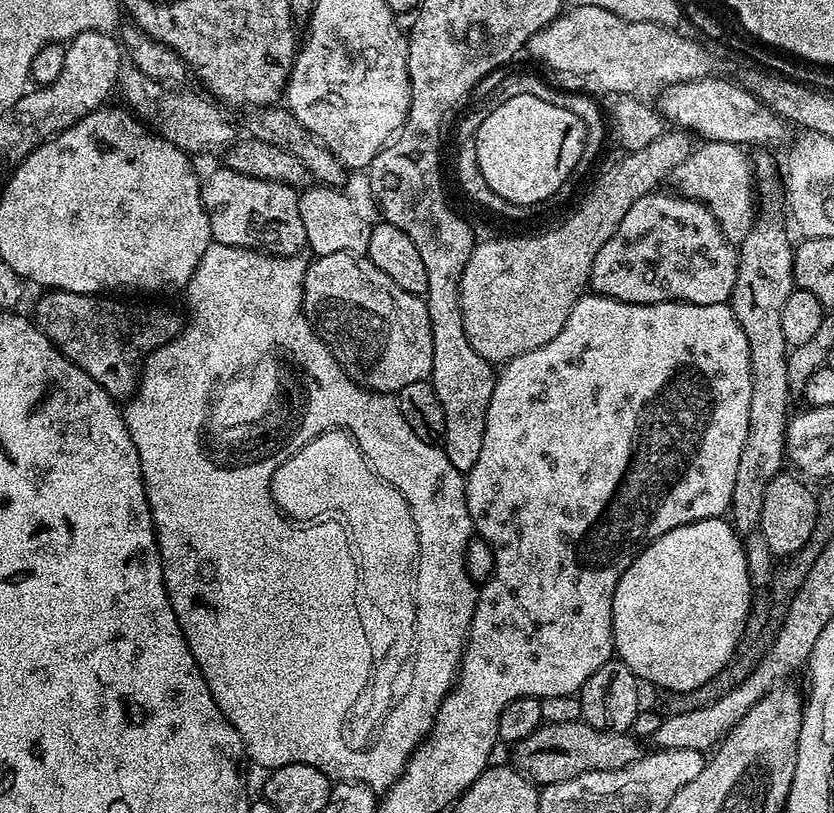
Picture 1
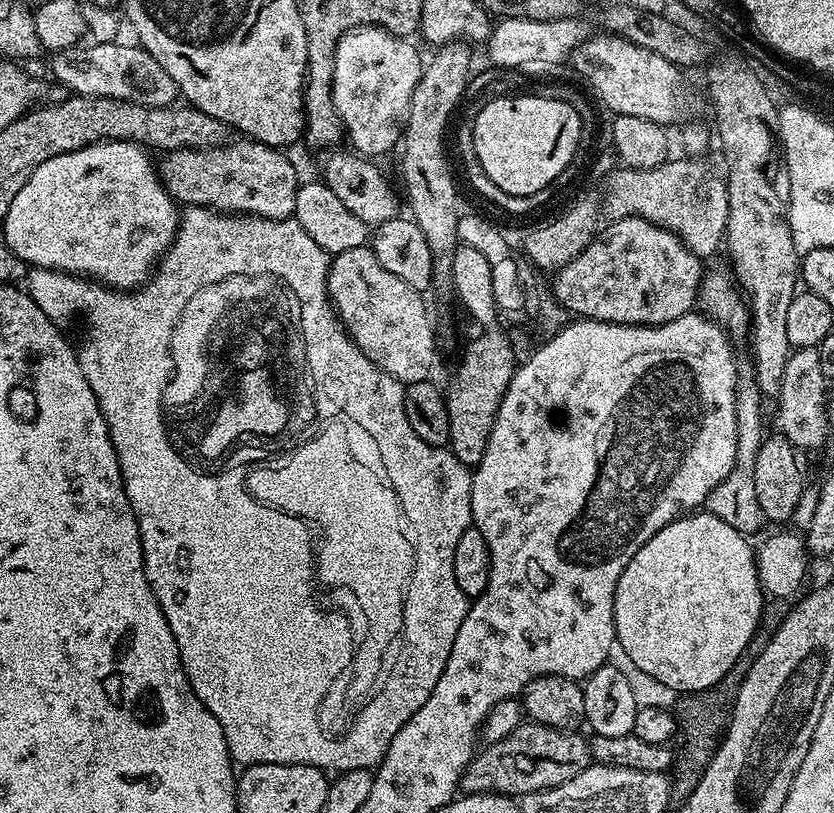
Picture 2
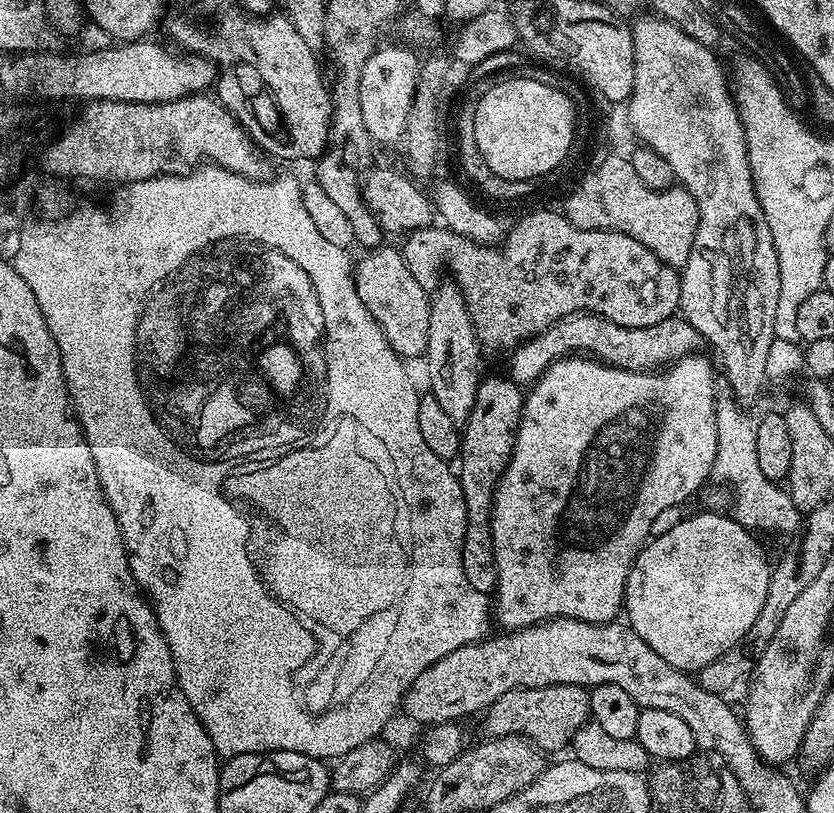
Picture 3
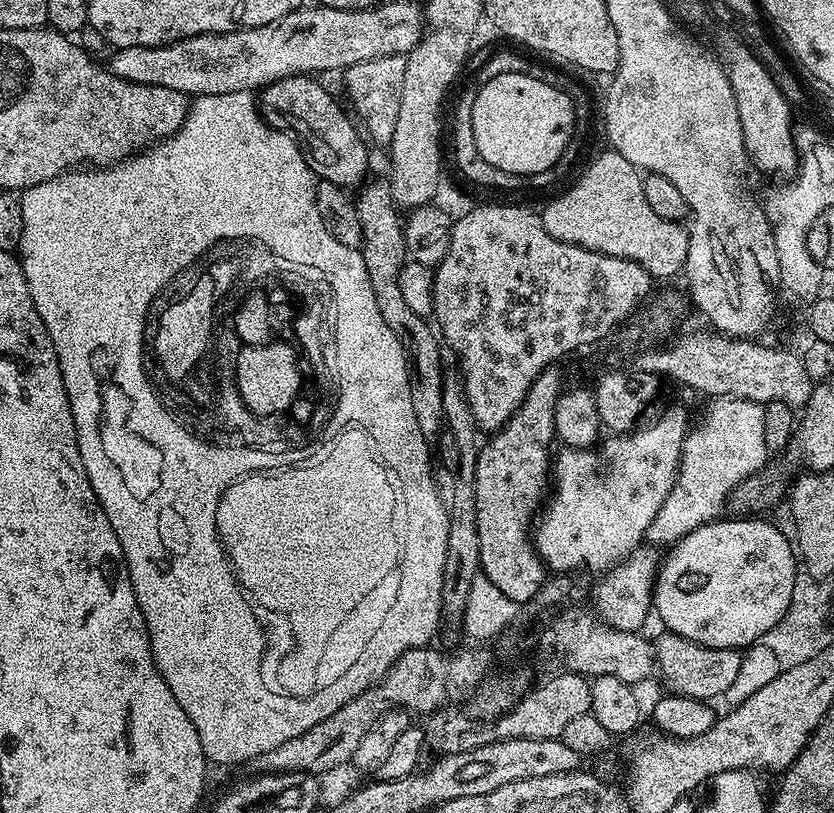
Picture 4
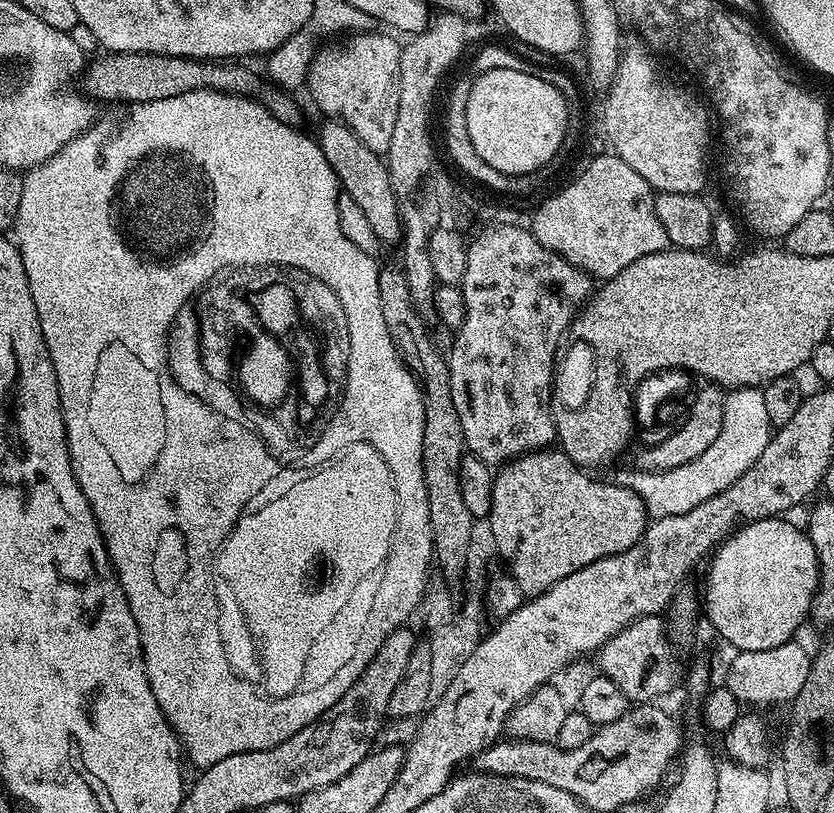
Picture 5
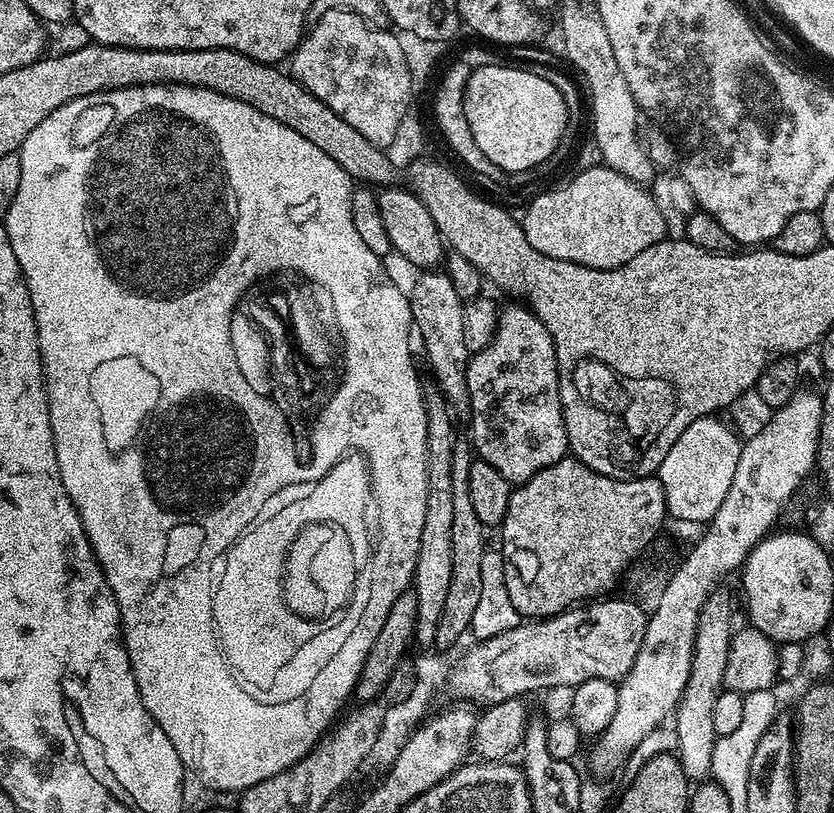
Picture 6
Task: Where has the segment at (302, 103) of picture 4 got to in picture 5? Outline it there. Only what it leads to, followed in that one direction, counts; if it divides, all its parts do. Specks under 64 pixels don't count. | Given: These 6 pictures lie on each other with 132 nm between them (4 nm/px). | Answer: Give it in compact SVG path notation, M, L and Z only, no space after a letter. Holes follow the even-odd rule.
M328 118L323 122L325 124L320 128L318 143L322 154L326 156L326 162L330 162L340 180L343 195L358 202L359 208L366 213L374 234L378 234L381 245L399 245L402 240L402 221L396 210L397 196L394 194L388 165L382 159L381 153L370 150L370 146L366 146L366 142L362 142L362 138L358 138L358 134L354 134L354 130L346 127L341 120Z

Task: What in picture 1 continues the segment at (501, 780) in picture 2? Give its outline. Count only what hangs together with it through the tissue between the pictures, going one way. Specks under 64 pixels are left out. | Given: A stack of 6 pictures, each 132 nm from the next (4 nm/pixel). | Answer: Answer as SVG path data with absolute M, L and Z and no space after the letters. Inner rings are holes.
M583 720L564 723L544 723L529 738L519 740L511 749L511 767L520 771L537 786L566 782L587 772L622 770L642 755L641 741L629 733L606 732Z

